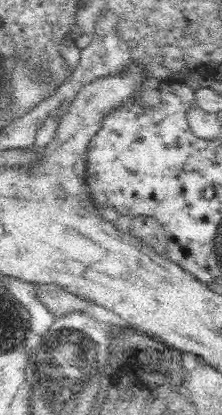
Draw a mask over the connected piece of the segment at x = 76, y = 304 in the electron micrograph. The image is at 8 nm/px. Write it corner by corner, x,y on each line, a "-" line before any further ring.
39,284
36,298
54,315
54,320
62,315
73,312
82,312
92,301
79,297
60,285

